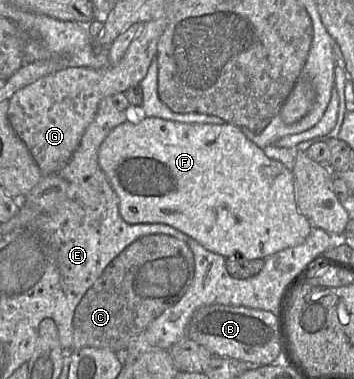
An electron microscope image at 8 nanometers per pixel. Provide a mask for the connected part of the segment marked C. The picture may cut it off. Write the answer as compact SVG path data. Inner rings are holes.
M149 234L135 240L107 265L79 302L73 318L73 345L70 351L88 347L115 353L125 350L133 338L145 331L187 292L194 271L194 256L187 243L166 234Z

